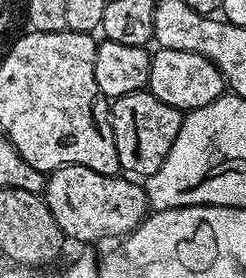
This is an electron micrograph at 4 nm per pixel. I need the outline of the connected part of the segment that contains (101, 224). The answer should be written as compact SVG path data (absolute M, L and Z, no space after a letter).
M61 166L49 171L44 197L52 216L56 216L56 224L60 224L67 239L75 238L78 242L86 242L82 244L94 244L90 242L98 242L101 238L121 239L132 233L148 217L150 202L146 198L146 187L139 183L137 186L134 182L137 181L126 176L92 172L92 168L83 166Z

